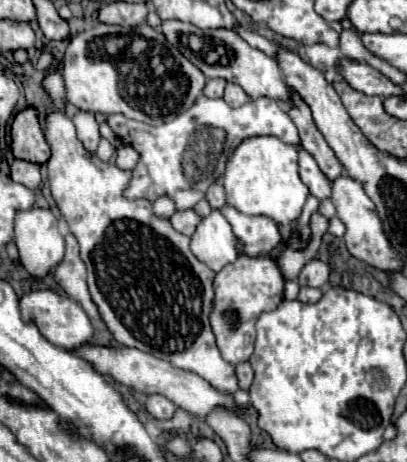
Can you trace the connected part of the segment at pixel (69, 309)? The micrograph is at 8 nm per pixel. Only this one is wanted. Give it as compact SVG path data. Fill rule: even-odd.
M30 291L30 293L26 293L20 299L20 309L22 309L24 317L32 317L32 321L36 321L44 339L48 339L50 343L60 345L68 351L90 343L90 339L94 335L94 327L92 327L88 315L84 313L84 309L74 299L62 297L54 291Z

